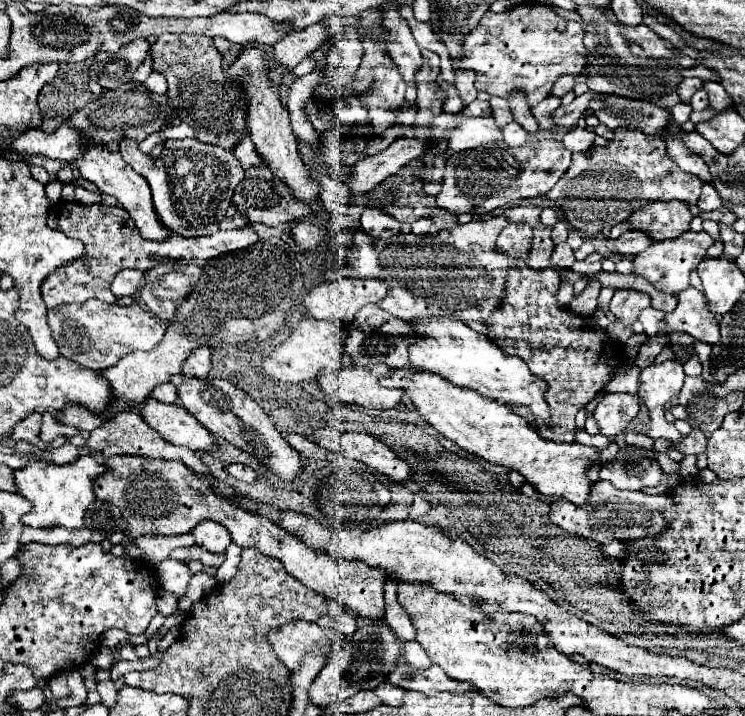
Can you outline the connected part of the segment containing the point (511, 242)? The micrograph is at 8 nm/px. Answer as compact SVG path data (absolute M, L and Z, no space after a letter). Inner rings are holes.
M508 224L500 232L494 248L506 256L524 258L532 250L532 226L530 224Z

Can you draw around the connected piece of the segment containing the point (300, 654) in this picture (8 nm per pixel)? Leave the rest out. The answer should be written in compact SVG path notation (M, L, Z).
M288 622L286 626L272 630L268 638L278 658L290 670L298 670L308 652L328 654L336 642L344 640L344 636L336 630L320 628L312 622Z

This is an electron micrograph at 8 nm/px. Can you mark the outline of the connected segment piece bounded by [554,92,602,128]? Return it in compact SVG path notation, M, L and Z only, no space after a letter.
M586 92L578 98L574 98L572 104L568 106L560 106L556 112L554 112L554 120L558 126L562 128L570 128L570 126L576 126L582 118L582 112L588 108L588 102L590 100L602 100L602 94L596 94L596 92Z

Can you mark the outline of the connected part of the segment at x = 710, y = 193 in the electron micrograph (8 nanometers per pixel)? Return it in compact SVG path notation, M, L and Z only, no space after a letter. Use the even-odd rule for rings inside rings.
M704 184L702 194L700 194L700 198L698 198L698 208L700 208L702 212L710 212L710 210L716 210L716 208L720 208L720 206L722 206L722 200L720 200L716 188L714 188L712 184Z

